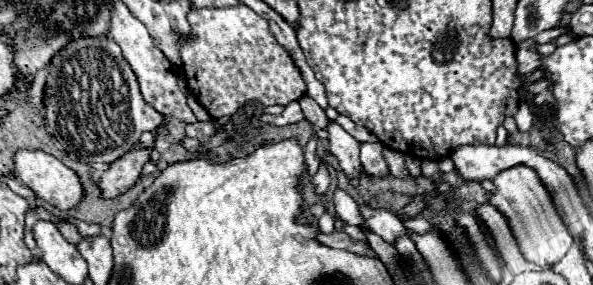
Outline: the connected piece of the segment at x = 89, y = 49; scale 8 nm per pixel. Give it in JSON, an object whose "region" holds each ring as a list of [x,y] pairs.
{"region":[[[110,36],[100,38],[80,38],[72,44],[66,44],[52,60],[50,60],[50,74],[44,88],[44,106],[48,126],[52,128],[54,136],[62,146],[70,146],[74,158],[86,164],[94,162],[112,162],[116,156],[122,156],[136,144],[142,132],[154,130],[162,124],[162,116],[140,96],[140,86],[136,84],[136,76],[132,76],[132,68],[124,60],[120,46]]]}

